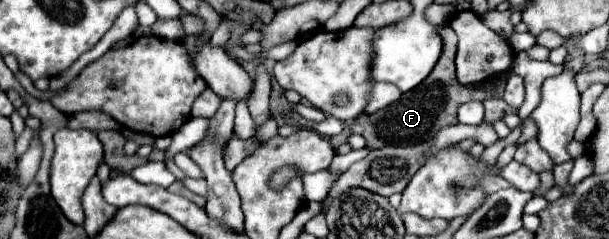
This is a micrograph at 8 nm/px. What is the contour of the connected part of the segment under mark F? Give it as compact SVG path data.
M448 23L440 25L438 31L444 37L444 51L442 51L442 57L438 59L434 71L424 79L424 83L420 83L420 87L404 93L396 103L372 113L372 115L362 113L350 123L352 133L362 135L366 139L366 149L380 149L384 145L414 145L414 143L428 141L428 139L432 139L432 135L436 135L436 131L458 123L456 111L462 103L472 101L472 99L478 99L478 101L490 99L496 95L496 85L508 81L510 71L506 71L504 75L494 79L492 85L488 85L486 89L466 89L464 85L460 85L456 79L456 69L454 69L454 57L456 57L456 45L458 45L456 33L450 29Z

